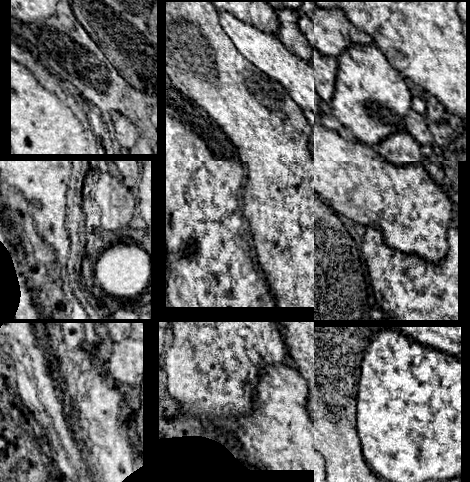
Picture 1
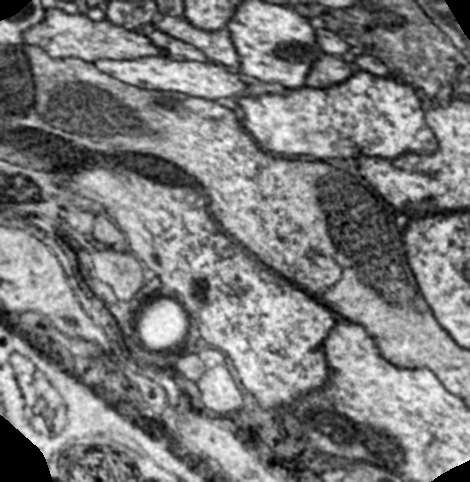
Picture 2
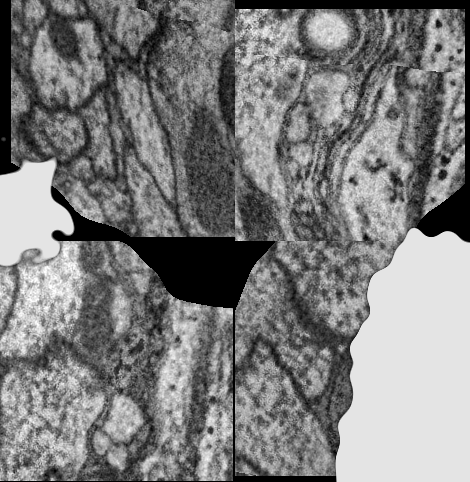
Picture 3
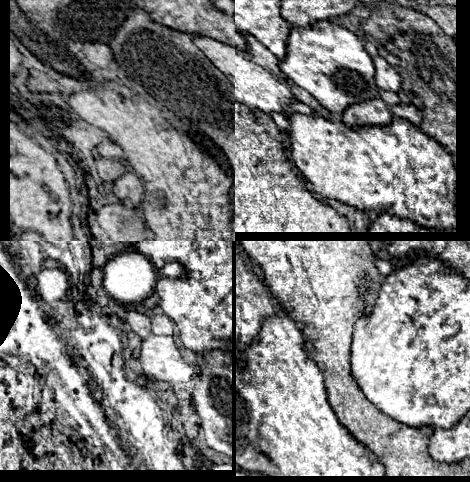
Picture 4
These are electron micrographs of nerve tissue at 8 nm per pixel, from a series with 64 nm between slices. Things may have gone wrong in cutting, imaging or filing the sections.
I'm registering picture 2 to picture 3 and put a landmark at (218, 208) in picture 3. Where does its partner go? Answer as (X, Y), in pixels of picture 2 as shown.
(72, 103)

